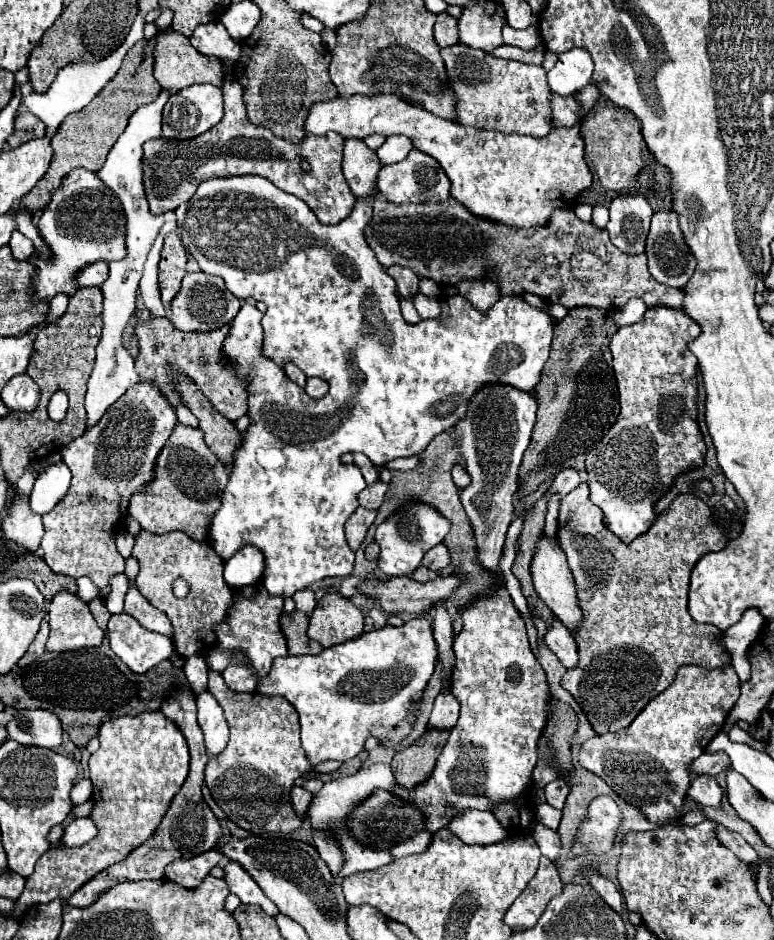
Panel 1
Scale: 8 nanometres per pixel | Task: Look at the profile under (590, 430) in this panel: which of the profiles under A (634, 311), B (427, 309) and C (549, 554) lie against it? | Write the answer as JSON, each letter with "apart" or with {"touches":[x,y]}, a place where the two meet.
{"A":{"touches":[612,320]},"B":"apart","C":"apart"}

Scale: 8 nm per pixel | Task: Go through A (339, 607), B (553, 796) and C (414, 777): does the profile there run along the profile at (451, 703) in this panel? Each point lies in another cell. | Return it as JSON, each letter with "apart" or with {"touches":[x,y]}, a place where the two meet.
{"A":"apart","B":"apart","C":{"touches":[438,728]}}

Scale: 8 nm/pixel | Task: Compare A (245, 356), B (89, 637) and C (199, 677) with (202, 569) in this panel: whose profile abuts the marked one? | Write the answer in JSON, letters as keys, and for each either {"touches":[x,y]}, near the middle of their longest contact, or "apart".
{"A":{"touches":[214,550]},"B":"apart","C":{"touches":[195,654]}}

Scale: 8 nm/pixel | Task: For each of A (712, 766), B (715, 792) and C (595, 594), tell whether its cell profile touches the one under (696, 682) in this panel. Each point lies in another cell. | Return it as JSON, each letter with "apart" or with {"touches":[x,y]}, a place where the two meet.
{"A":{"touches":[692,762]},"B":{"touches":[689,785]},"C":{"touches":[663,691]}}

